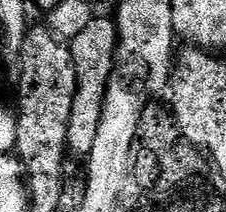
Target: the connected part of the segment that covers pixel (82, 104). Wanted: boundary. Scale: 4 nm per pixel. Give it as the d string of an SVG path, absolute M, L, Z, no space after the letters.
M98 16L78 37L72 38L75 50L75 67L77 68L77 90L75 103L71 107L69 124L69 149L72 152L88 155L95 143L99 131L103 101L107 91L109 76L113 73L113 62L117 59L117 23L116 20Z

